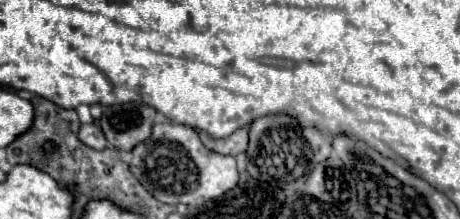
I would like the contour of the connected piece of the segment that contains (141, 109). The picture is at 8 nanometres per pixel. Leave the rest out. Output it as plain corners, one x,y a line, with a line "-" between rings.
140,102
112,104
104,106
100,128
114,148
130,152
136,144
144,142
150,136
154,120
156,110
148,108
148,104

